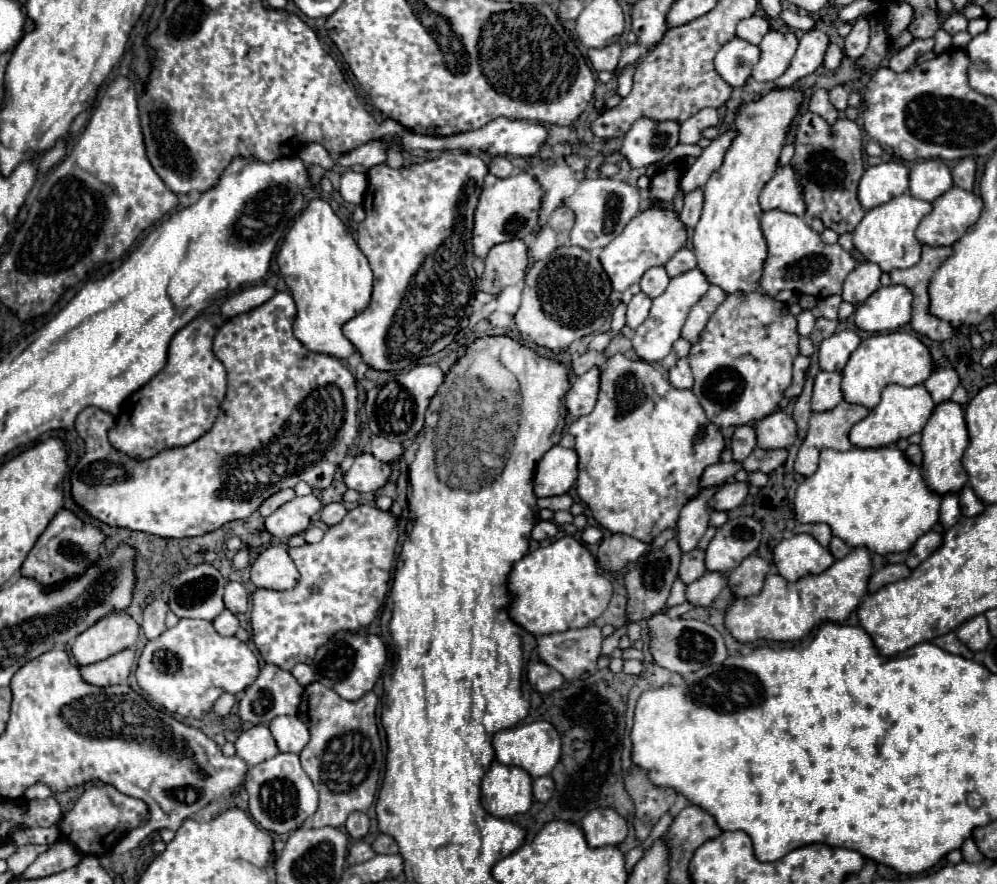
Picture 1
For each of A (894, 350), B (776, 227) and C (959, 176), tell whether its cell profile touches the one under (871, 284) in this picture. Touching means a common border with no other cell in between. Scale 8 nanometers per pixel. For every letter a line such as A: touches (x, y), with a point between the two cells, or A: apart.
A: apart
B: touches (846, 277)
C: apart

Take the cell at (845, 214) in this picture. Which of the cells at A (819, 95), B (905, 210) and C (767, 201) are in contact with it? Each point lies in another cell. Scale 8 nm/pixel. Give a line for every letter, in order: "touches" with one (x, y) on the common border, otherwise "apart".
A: touches (823, 118)
B: touches (859, 221)
C: touches (801, 188)

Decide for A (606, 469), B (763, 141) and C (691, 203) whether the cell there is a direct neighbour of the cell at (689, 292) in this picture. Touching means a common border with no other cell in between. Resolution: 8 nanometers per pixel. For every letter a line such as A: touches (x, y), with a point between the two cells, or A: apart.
A: touches (646, 361)
B: touches (704, 275)
C: apart

